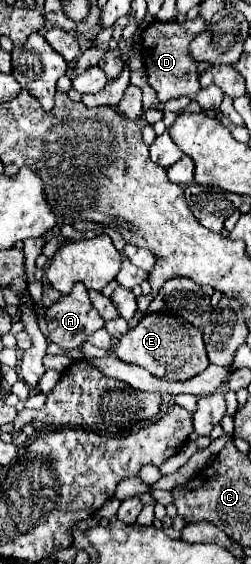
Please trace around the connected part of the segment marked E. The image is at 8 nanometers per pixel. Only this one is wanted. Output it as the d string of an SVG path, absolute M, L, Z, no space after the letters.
M160 312L146 314L134 328L130 328L124 336L120 336L116 356L124 362L146 368L156 378L168 378L168 380L188 380L200 374L210 364L202 342L202 332L188 322L178 322L174 316Z

